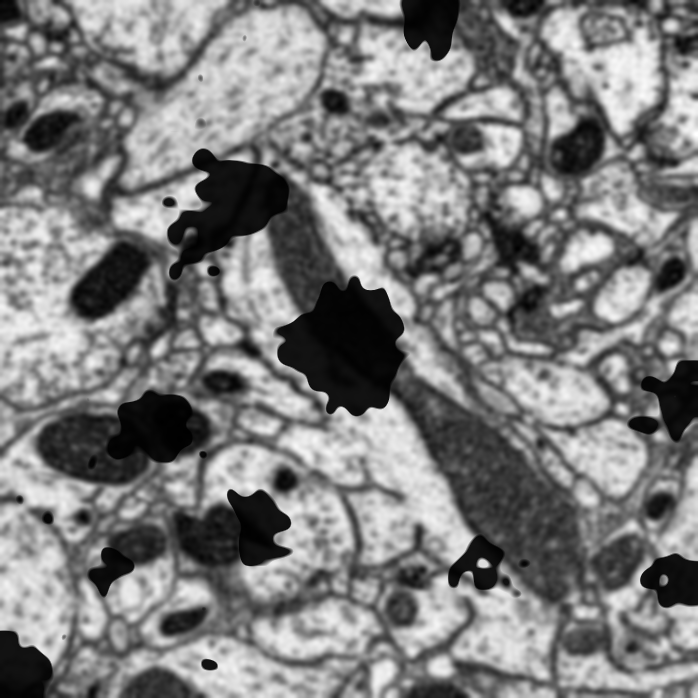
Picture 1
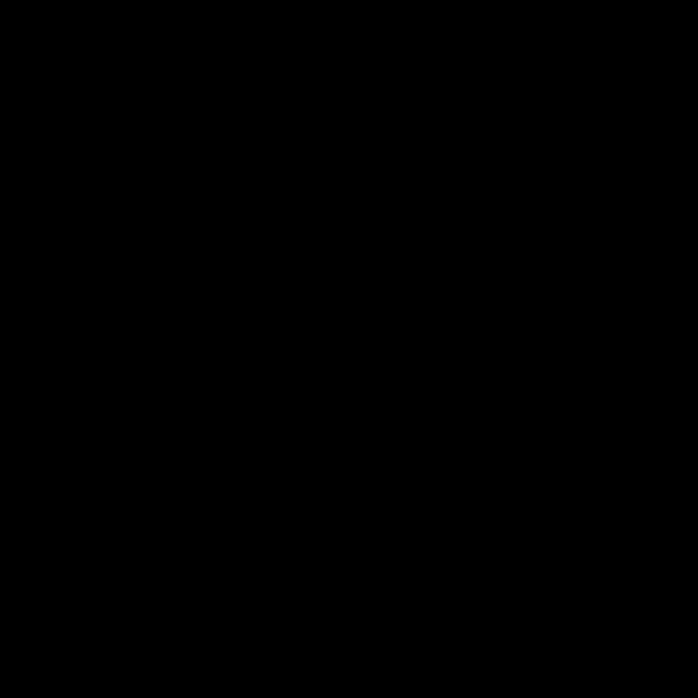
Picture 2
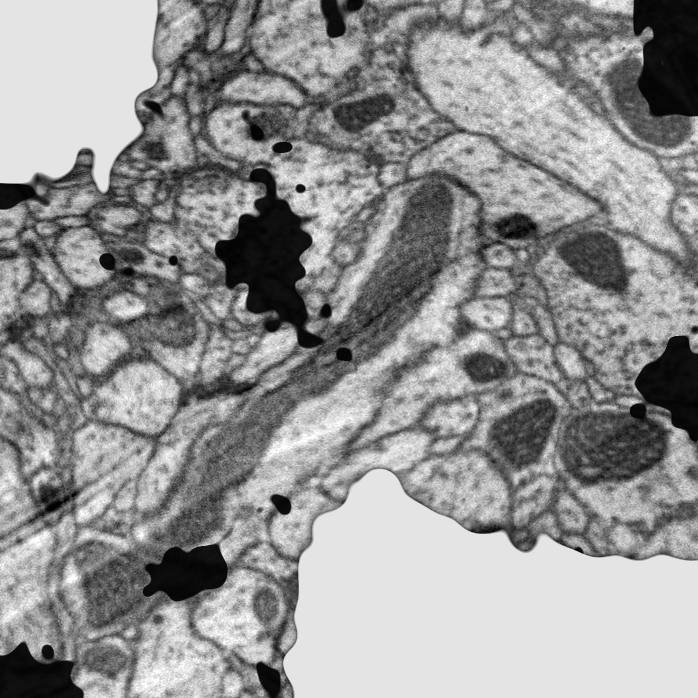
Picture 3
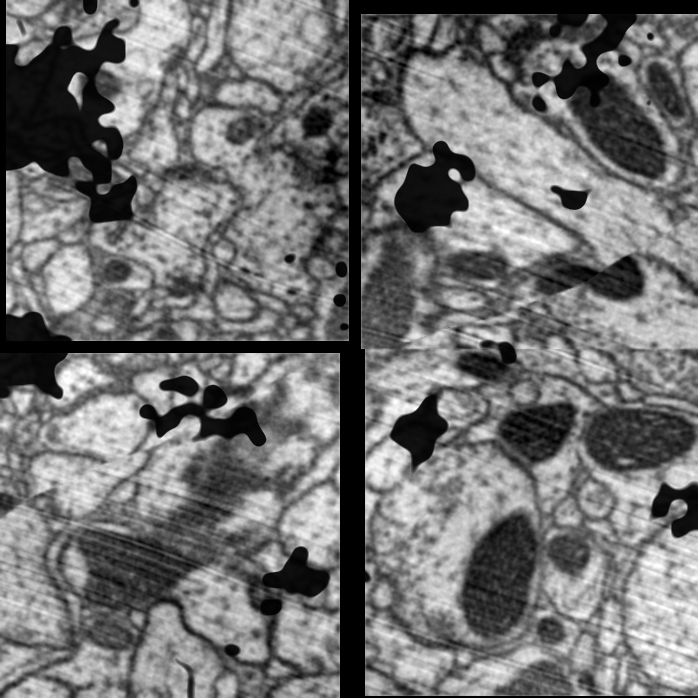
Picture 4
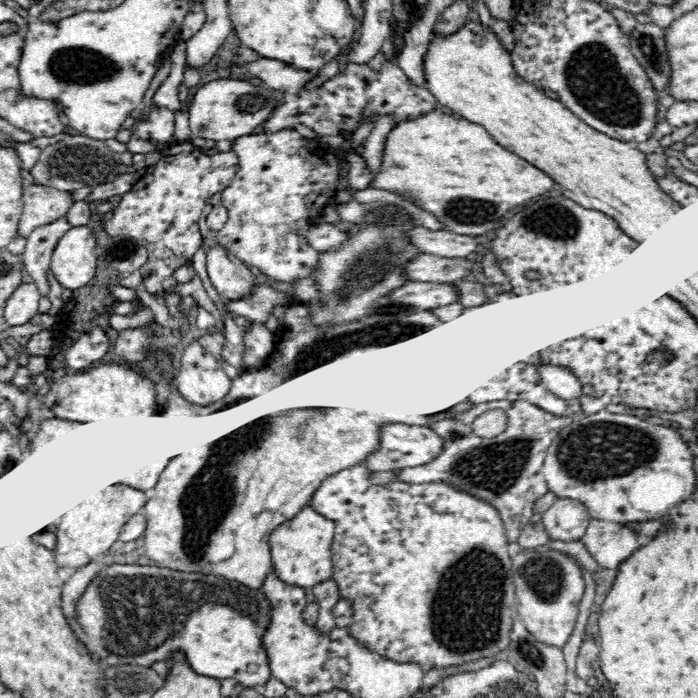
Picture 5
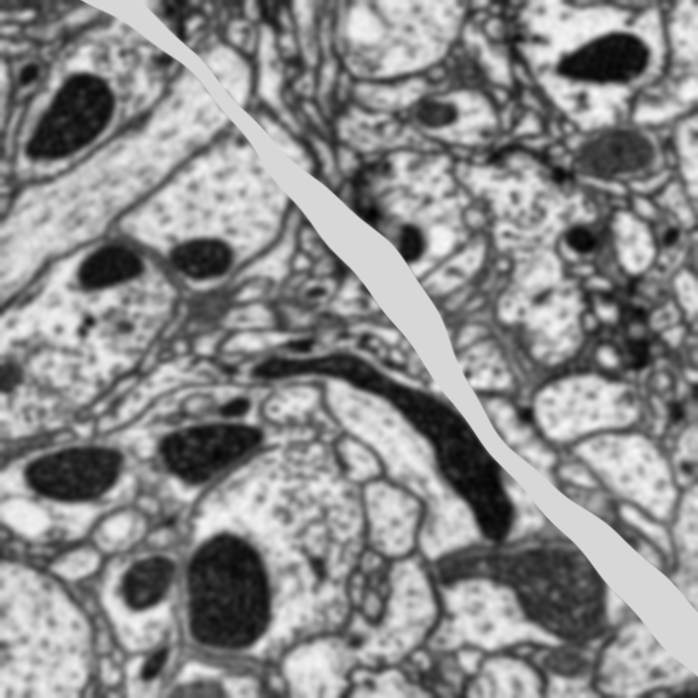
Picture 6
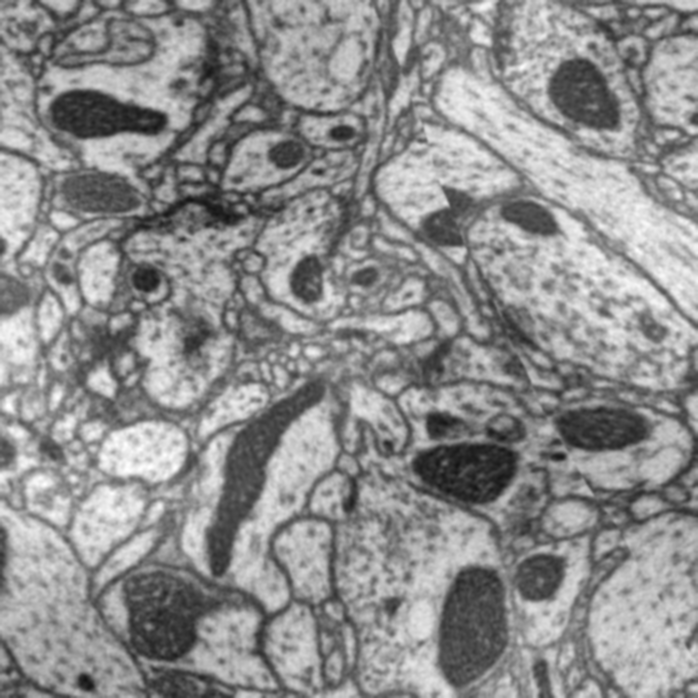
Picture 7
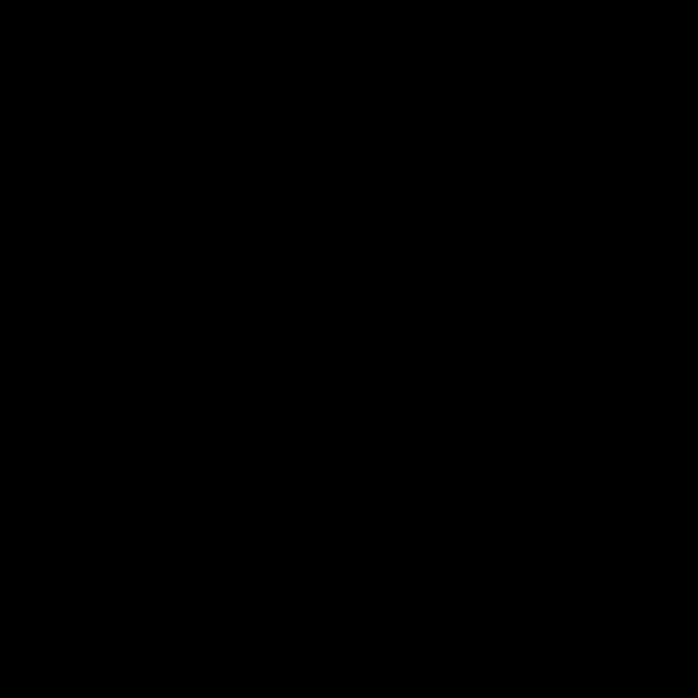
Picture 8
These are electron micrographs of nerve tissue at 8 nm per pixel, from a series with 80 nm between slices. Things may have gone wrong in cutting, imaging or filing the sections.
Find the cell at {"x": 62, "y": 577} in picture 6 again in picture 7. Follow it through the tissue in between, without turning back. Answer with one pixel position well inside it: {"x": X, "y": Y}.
{"x": 610, "y": 539}

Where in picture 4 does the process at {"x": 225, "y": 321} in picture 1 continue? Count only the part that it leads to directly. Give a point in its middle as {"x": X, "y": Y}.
{"x": 473, "y": 339}

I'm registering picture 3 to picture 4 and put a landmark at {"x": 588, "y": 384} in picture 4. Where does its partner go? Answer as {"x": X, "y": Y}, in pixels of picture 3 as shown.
{"x": 559, "y": 384}

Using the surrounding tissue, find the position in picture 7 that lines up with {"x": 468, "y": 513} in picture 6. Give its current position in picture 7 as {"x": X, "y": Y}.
{"x": 242, "y": 543}

